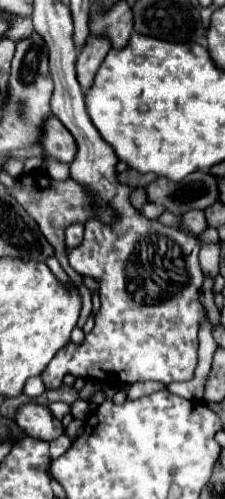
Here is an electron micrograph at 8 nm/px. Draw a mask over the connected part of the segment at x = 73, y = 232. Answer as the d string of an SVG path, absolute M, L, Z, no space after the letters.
M73 223L67 227L67 235L65 235L65 243L67 243L67 251L71 247L77 247L83 241L83 223Z

